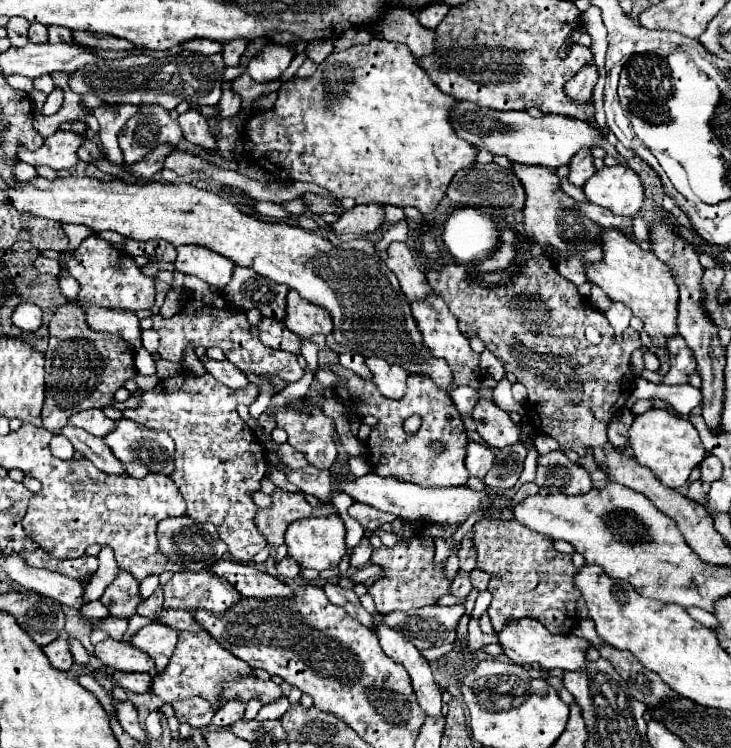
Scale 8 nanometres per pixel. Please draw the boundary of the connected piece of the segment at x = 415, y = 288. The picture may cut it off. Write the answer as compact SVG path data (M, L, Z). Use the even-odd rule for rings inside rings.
M391 243L387 247L387 261L385 263L397 275L401 289L409 301L425 299L427 295L433 293L425 275L415 265L413 255L405 243Z

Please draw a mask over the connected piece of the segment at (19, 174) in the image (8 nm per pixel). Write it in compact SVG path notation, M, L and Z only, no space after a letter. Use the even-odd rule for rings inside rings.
M15 161L13 163L13 175L19 181L31 181L35 177L35 167L33 165L27 165L23 161Z

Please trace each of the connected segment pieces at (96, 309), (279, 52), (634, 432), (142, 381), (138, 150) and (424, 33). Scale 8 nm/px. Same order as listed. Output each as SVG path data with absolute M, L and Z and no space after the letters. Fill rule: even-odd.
M85 305L87 323L93 331L123 333L123 339L137 351L141 349L141 327L133 311L127 309L107 309L101 305Z
M267 43L247 65L247 73L255 81L273 81L279 79L279 75L289 67L291 59L295 57L295 49L289 45L279 43Z
M649 409L647 413L637 415L629 429L629 443L637 463L649 467L655 473L655 477L671 489L685 485L691 471L705 457L705 447L693 423L687 417L673 417L665 409Z
M136 372L134 381L138 385L138 387L142 389L143 392L145 392L155 387L155 385L157 385L160 379L156 374L149 377L145 377L141 375L139 372Z
M143 103L143 105L139 105L139 113L133 115L123 125L123 131L119 133L119 147L123 151L125 165L133 165L133 163L139 163L159 143L175 143L177 145L181 139L183 139L181 127L179 127L179 123L175 119L169 117L169 111L165 107Z
M389 9L379 21L379 29L383 33L383 39L407 45L415 57L431 55L431 51L435 51L433 29L423 27L409 9Z

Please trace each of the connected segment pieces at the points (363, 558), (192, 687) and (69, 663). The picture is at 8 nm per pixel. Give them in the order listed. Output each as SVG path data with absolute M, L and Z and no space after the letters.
M363 537L363 539L361 539L361 543L353 549L353 555L351 555L351 567L359 569L359 567L367 565L367 563L369 563L371 553L373 553L373 547L371 547L369 539L367 539L367 537Z
M205 631L179 633L179 645L173 657L169 659L167 669L161 675L153 675L153 693L167 703L177 699L203 697L211 703L215 711L219 711L227 701L233 701L233 699L241 703L259 699L261 705L267 705L283 697L283 691L279 685L275 685L273 681L257 679L253 669L247 663L243 663L241 659L235 659L235 655L227 653L227 649L219 647L219 643L215 643L215 639L211 639Z
M57 637L55 641L51 641L49 645L43 647L47 659L51 661L51 665L59 671L69 671L73 667L73 655L69 649L69 639L65 637Z

